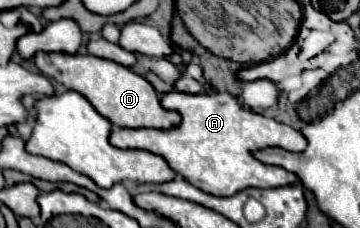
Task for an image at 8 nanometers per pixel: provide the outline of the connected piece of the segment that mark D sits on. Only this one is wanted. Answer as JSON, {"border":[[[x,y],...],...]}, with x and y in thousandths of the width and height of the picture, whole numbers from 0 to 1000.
{"border":[[[100,232],[100,294],[139,346],[156,346],[194,399],[233,417],[256,469],[294,513],[322,557],[406,557],[406,566],[478,566],[494,557],[506,513],[489,487],[467,487],[444,461],[444,417],[428,382],[356,294],[339,294],[300,259],[272,259],[261,241],[183,241],[183,232]]]}

